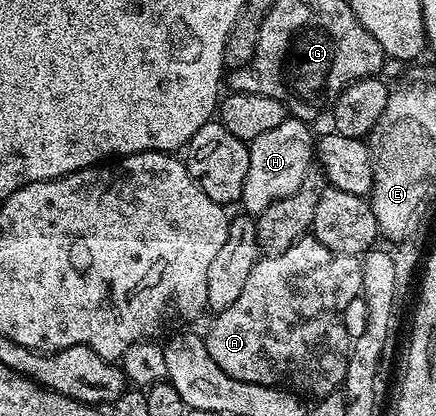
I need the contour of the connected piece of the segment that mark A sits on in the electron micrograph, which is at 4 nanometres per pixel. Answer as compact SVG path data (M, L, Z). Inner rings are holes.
M305 234L291 244L286 250L264 254L257 259L255 266L250 270L250 278L246 278L246 286L242 286L242 294L238 294L238 299L230 302L226 310L222 310L215 317L216 321L212 324L212 329L206 332L206 343L210 358L228 376L238 378L242 382L254 382L255 384L270 384L273 386L284 386L288 384L304 384L306 391L312 398L329 396L330 393L337 391L344 383L344 374L348 365L348 354L350 351L350 335L348 336L348 324L344 321L344 315L348 312L348 307L352 303L357 303L358 297L362 292L362 264L357 257L338 254L326 246L322 246L315 236Z

